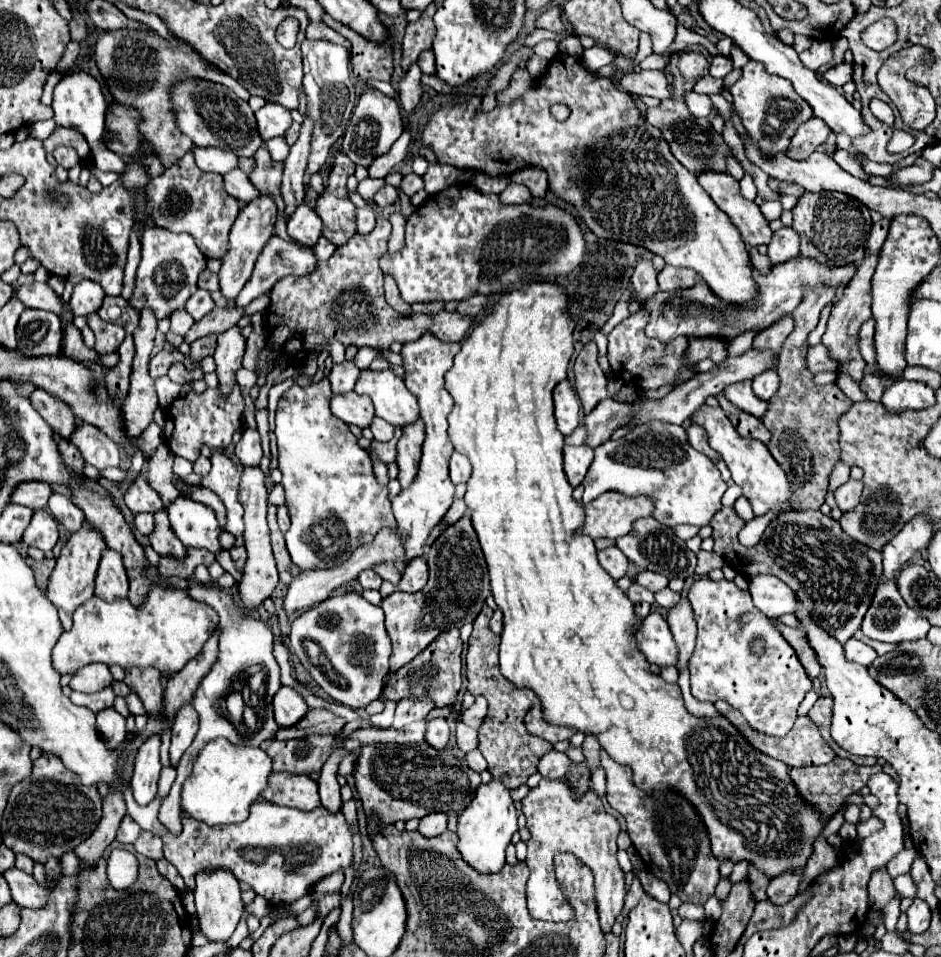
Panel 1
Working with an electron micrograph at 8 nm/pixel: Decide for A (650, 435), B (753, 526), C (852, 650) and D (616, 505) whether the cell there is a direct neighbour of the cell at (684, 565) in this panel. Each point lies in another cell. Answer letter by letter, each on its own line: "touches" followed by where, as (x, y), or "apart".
A: touches (661, 521)
B: apart
C: apart
D: touches (632, 525)

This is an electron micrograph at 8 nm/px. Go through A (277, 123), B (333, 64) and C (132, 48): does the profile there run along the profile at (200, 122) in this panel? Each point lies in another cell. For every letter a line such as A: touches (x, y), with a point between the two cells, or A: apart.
A: touches (256, 127)
B: apart
C: touches (197, 78)

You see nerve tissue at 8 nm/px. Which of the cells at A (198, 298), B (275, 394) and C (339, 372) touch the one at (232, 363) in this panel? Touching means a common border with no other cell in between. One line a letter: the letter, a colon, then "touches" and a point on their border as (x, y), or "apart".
A: apart
B: apart
C: apart

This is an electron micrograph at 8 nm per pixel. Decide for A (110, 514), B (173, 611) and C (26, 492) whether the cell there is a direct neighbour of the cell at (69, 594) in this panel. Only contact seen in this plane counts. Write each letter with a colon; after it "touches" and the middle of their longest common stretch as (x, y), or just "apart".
A: touches (99, 532)
B: touches (74, 612)
C: apart

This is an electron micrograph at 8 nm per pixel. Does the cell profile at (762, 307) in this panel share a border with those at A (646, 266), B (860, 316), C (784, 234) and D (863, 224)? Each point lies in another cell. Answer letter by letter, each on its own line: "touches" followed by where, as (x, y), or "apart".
A: touches (649, 297)
B: touches (853, 277)
C: touches (785, 261)
D: touches (825, 263)

